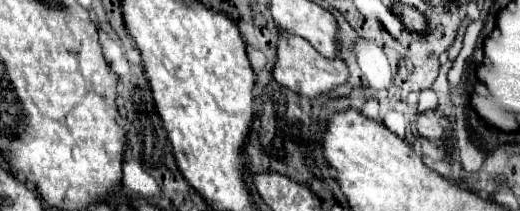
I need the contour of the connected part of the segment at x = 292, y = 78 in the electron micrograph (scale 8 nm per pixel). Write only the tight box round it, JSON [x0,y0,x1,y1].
[273,33,349,99]

